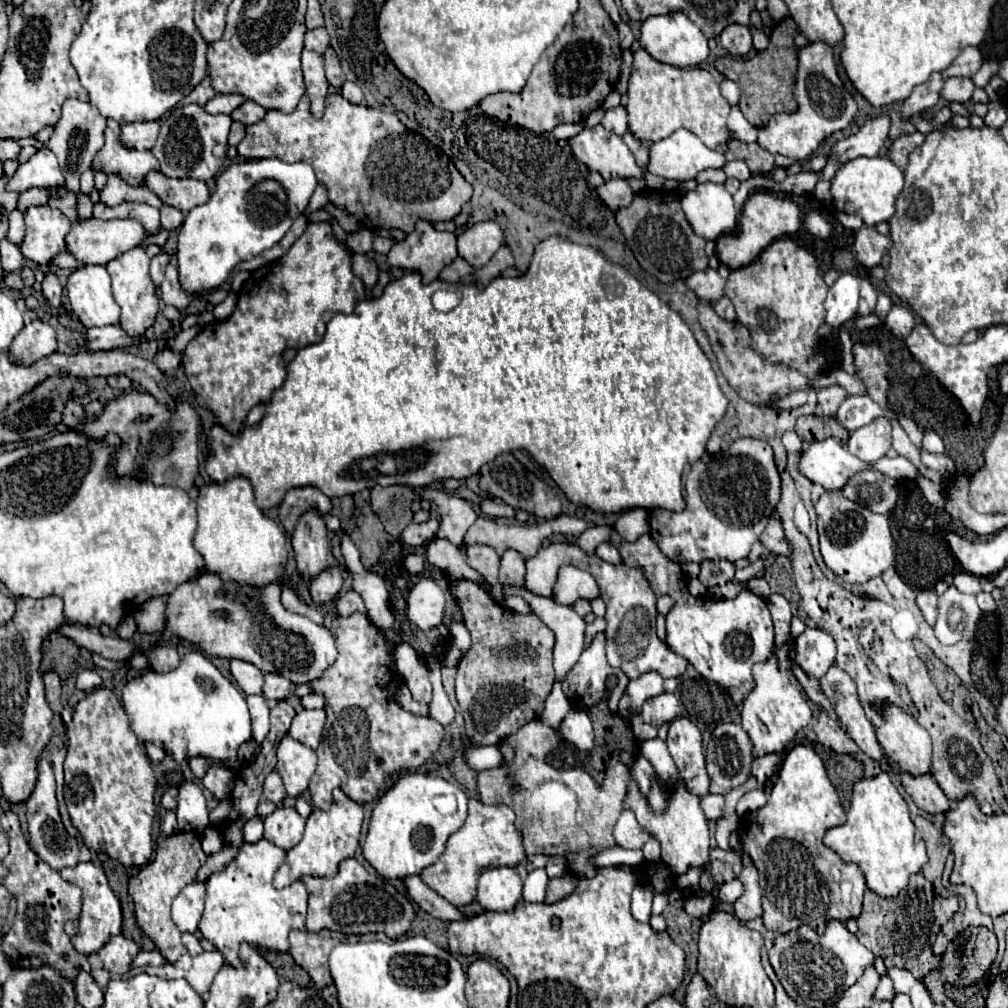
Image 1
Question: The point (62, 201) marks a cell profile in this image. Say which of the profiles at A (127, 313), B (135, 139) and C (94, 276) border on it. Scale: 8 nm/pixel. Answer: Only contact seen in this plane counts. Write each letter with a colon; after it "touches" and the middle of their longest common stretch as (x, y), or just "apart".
A: apart
B: apart
C: apart

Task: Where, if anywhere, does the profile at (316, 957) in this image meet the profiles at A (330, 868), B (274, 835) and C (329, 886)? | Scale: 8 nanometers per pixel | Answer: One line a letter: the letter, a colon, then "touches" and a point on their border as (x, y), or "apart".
A: apart
B: apart
C: touches (327, 929)

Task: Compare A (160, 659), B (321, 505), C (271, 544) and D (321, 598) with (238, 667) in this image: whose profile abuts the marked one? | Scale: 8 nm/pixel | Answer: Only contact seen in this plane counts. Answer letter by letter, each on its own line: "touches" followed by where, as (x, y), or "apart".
A: apart
B: apart
C: apart
D: apart

